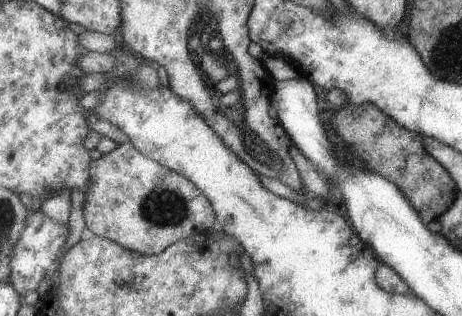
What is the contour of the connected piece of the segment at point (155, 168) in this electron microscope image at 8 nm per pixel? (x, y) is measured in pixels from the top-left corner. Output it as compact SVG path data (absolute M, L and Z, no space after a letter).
M129 140L91 161L90 179L91 185L87 185L89 191L82 203L85 232L114 241L123 249L152 256L177 240L187 239L195 233L205 235L211 227L216 226L213 206L193 182L148 158L135 149Z

